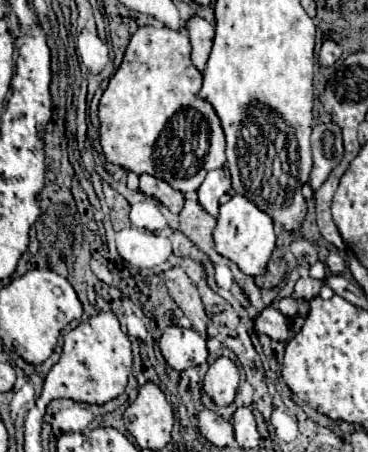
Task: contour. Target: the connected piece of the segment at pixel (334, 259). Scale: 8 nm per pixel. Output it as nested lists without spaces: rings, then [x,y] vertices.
[[[331,251],[325,263],[327,263],[329,271],[331,271],[331,273],[335,273],[335,275],[337,275],[337,273],[341,273],[341,271],[345,269],[345,265],[347,265],[347,263],[345,263],[345,259],[343,259],[337,251]]]

